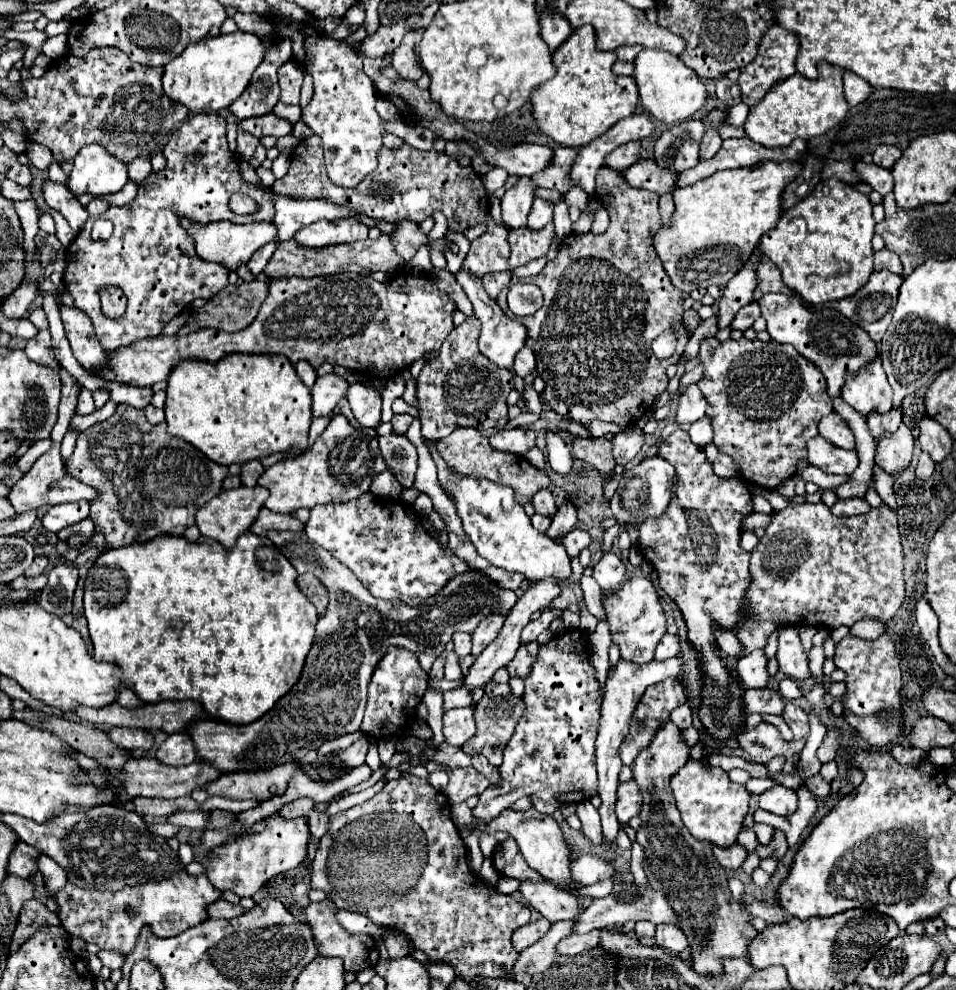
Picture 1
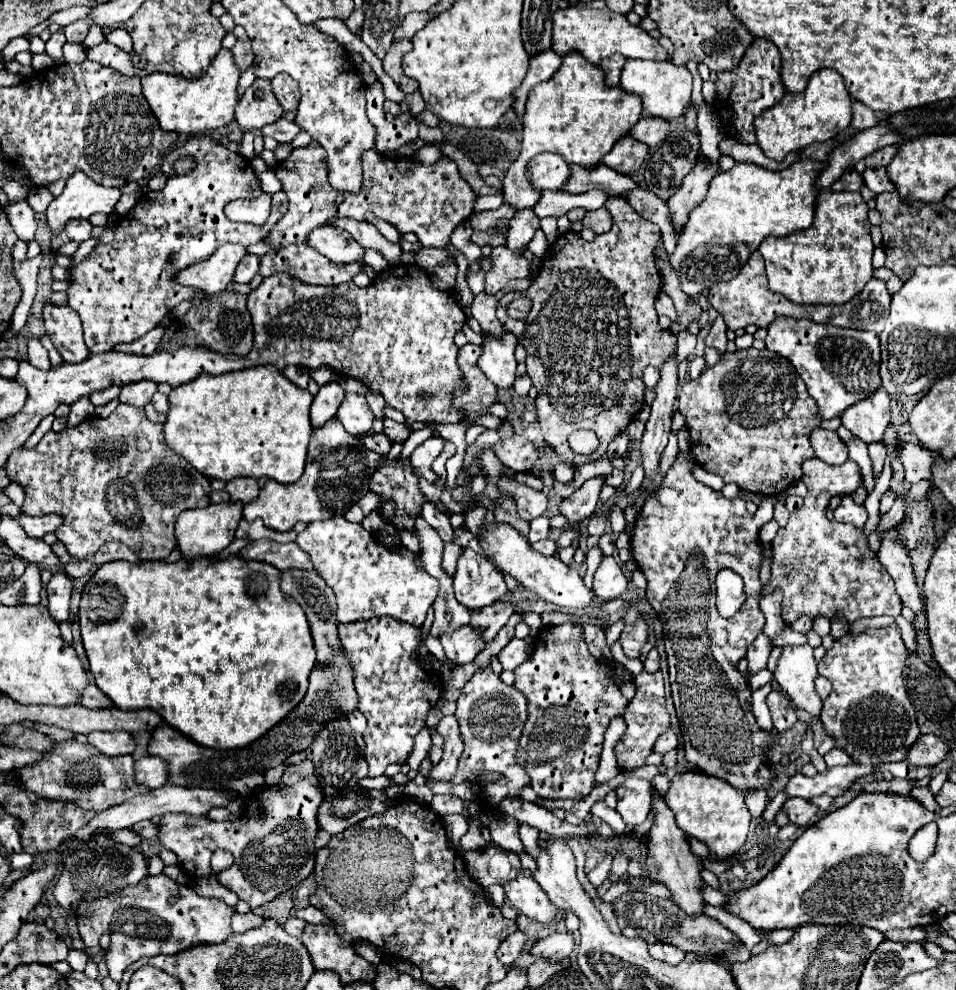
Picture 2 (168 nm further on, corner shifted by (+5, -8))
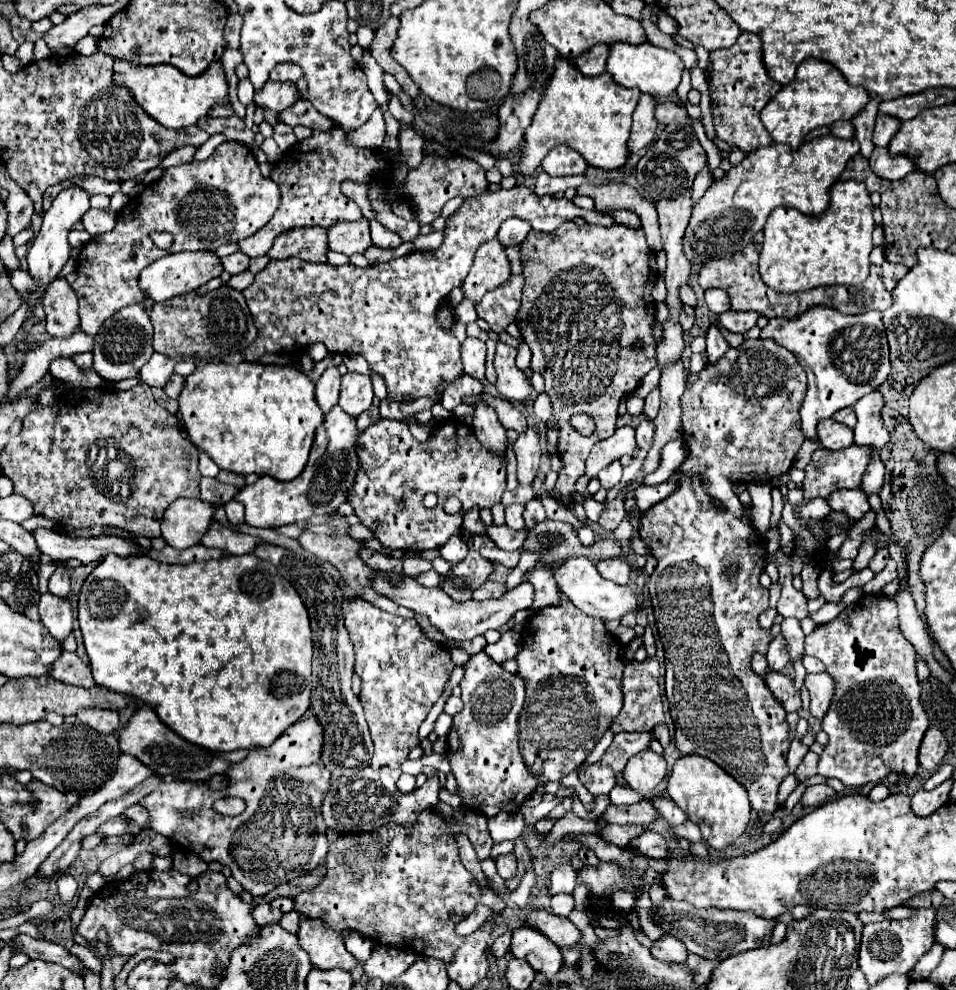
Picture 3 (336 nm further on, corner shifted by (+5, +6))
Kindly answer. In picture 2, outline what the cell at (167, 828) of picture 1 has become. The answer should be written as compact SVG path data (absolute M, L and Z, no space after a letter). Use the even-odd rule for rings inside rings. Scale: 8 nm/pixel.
M130 827L130 829L120 829L120 831L116 831L114 835L112 835L112 839L114 841L118 841L118 843L124 843L124 845L138 845L140 841L142 841L142 837Z

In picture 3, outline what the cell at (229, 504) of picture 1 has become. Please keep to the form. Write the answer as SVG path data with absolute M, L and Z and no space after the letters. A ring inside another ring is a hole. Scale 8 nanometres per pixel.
M176 499L162 517L162 539L174 549L200 543L214 517L214 505L200 499Z

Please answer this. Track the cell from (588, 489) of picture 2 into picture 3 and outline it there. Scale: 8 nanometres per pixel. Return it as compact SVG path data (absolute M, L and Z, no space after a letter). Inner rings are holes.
M620 427L616 433L604 441L598 441L588 457L586 465L586 475L596 477L600 469L608 467L612 461L618 461L622 455L632 455L636 449L636 439L634 439L636 429L634 427Z

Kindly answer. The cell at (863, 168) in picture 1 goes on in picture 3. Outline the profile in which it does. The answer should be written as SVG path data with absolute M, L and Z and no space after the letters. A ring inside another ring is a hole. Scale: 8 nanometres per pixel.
M876 147L872 157L870 157L870 167L876 175L884 177L884 179L890 179L890 181L896 181L896 179L902 179L906 177L908 173L912 173L916 169L912 157L908 155L890 155L888 149L884 147Z

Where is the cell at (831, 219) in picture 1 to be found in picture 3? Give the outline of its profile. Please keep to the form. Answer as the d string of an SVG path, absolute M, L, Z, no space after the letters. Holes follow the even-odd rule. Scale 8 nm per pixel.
M836 181L830 191L830 207L822 215L804 215L792 207L778 207L764 227L762 281L780 293L798 293L824 285L858 285L868 277L872 231L872 201L860 181Z

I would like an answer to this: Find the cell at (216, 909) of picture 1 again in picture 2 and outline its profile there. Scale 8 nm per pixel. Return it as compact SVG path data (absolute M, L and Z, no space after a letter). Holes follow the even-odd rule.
M252 911L246 913L246 915L234 913L234 915L232 915L232 931L234 931L234 933L244 933L244 931L256 927L256 925L262 923L262 921L264 921L264 919L258 917L258 915L254 915Z

